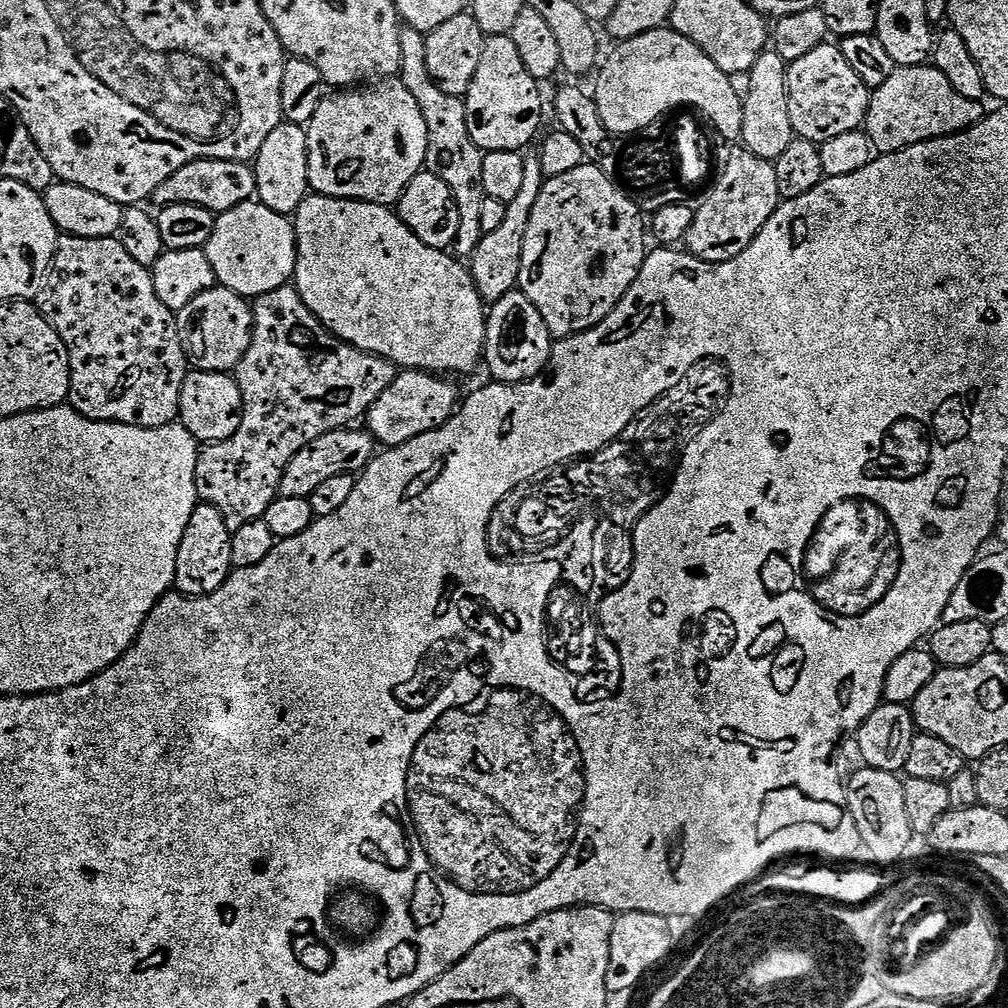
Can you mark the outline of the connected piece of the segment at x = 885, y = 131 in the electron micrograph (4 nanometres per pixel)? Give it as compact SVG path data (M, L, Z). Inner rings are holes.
M921 66L919 68L902 68L897 67L894 74L890 74L890 78L886 78L886 82L882 82L882 86L878 86L872 92L872 101L868 107L868 116L863 122L863 127L868 133L868 137L872 140L872 147L877 153L883 154L885 152L897 152L903 148L914 146L918 142L926 142L933 140L939 136L953 136L955 132L964 132L967 128L973 128L978 121L984 119L986 115L985 105L978 100L971 100L970 98L962 98L962 94L958 94L958 90L954 90L954 86L950 86L950 82L946 78L946 74L942 74L935 68L935 66Z

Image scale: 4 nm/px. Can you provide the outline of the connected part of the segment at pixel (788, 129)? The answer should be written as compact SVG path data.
M766 50L748 73L750 94L742 98L744 117L742 118L742 144L758 158L775 162L786 150L790 142L797 139L794 126L790 122L790 98L788 97L788 66L774 50Z

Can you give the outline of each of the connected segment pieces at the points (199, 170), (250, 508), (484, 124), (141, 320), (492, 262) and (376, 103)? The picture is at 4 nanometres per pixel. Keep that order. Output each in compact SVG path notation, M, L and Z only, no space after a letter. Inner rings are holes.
M195 160L178 174L170 174L162 186L158 186L154 200L160 208L175 204L202 206L214 213L234 210L234 206L244 204L256 196L256 170L251 163L242 160Z
M295 287L270 290L270 294L255 297L252 304L255 330L250 350L234 370L236 385L244 399L244 414L238 430L228 440L208 442L200 448L196 467L196 494L205 504L213 504L232 522L259 520L280 495L284 471L292 459L310 442L328 432L347 428L367 413L368 407L396 381L398 369L389 360L363 352L340 340L302 302Z
M511 35L489 36L485 39L484 57L478 66L478 74L474 74L474 82L470 82L470 90L463 97L470 138L481 152L519 152L527 149L527 144L539 134L540 123L544 120L544 96L540 93L540 88L541 85L526 68L526 62L522 62L522 54L518 54L518 46L514 46Z
M64 234L59 237L56 245L54 271L50 276L50 292L52 288L52 309L47 309L46 315L56 328L56 333L68 348L72 358L72 391L70 393L71 407L91 420L107 420L109 424L129 424L139 428L161 428L173 423L180 415L180 399L185 382L188 381L190 361L184 351L184 342L180 335L177 313L171 312L158 298L158 290L154 290L154 278L151 271L142 266L142 262L134 262L130 258L130 250L126 250L123 239L107 236L106 238L82 238Z
M529 162L526 166L526 178L522 182L522 191L518 198L508 204L506 218L498 230L484 233L480 244L470 257L470 271L476 282L476 289L486 302L495 302L510 294L520 283L522 270L522 246L526 242L526 226L530 226L530 214L534 210L534 202L538 202L538 194L542 194L545 174L539 163Z
M380 82L375 86L364 86L359 90L340 90L335 94L330 94L318 106L318 114L306 125L308 134L308 157L310 158L310 178L308 183L313 193L322 196L336 196L339 200L362 200L365 204L382 204L392 206L399 201L400 196L410 186L410 182L418 173L425 171L428 164L428 131L426 130L426 118L414 102L414 94L406 90L403 82Z

